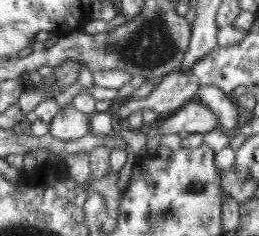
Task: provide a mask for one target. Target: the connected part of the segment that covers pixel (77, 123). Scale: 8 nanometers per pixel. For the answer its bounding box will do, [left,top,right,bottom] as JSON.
[49,105,91,141]

